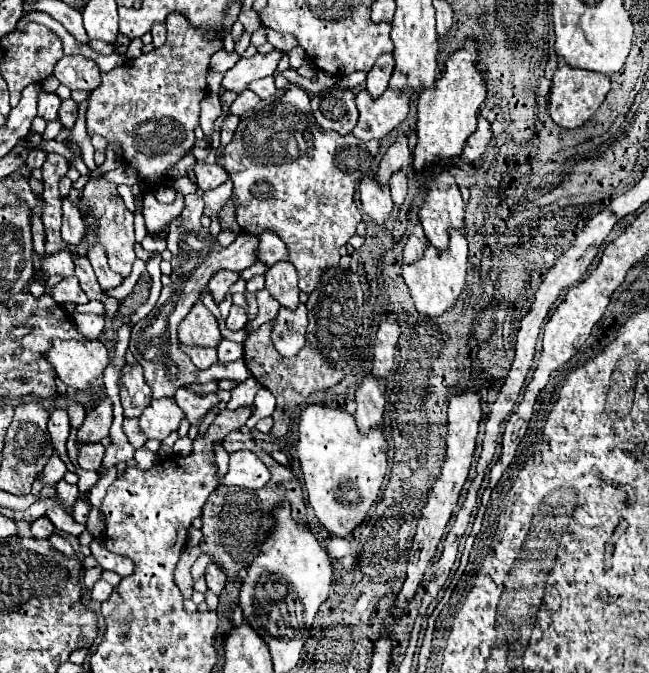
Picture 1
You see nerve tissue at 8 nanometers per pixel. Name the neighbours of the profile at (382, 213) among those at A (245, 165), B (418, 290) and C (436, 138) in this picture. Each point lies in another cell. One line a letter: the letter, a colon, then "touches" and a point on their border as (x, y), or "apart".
A: touches (364, 176)
B: apart
C: apart

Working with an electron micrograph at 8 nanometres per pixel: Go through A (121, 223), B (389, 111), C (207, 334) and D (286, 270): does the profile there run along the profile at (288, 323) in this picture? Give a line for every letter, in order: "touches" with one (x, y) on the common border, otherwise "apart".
A: apart
B: apart
C: apart
D: touches (290, 307)

